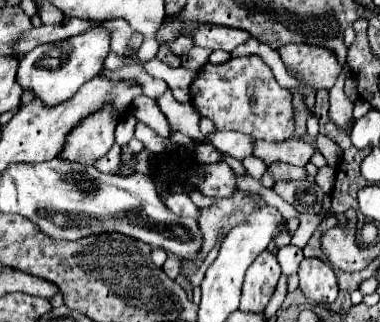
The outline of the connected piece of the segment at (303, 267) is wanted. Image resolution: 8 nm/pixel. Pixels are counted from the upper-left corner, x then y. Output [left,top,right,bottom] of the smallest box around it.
[299,259,339,305]

